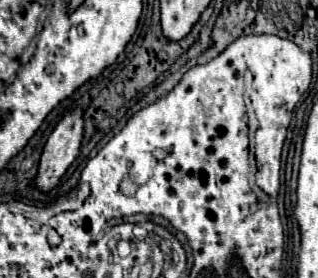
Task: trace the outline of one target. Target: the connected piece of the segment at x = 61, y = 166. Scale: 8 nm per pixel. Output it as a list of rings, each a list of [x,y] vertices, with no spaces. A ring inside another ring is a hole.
[[[73,110],[71,114],[63,116],[63,120],[55,126],[43,148],[37,176],[31,182],[37,190],[49,192],[53,186],[57,186],[61,176],[77,158],[81,138],[83,138],[83,116],[81,110]]]

